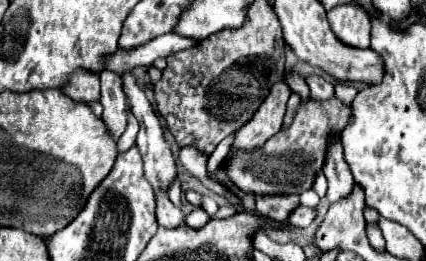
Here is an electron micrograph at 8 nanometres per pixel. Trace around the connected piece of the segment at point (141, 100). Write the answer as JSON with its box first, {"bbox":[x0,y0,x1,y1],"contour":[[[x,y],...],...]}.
{"bbox":[122,70,176,192],"contour":[[[126,70],[122,74],[122,88],[124,88],[124,94],[126,94],[128,102],[130,102],[130,110],[132,110],[132,114],[136,116],[136,120],[140,124],[140,132],[138,132],[136,146],[138,146],[138,150],[142,154],[142,160],[144,160],[144,176],[152,184],[154,192],[158,192],[158,190],[164,190],[166,192],[168,190],[168,184],[176,176],[176,162],[174,162],[174,156],[172,156],[172,150],[170,150],[168,142],[164,140],[164,130],[160,126],[160,120],[158,120],[156,112],[152,110],[152,104],[148,102],[146,94],[140,88],[140,84],[138,84],[136,76],[132,74],[132,70]]]}

